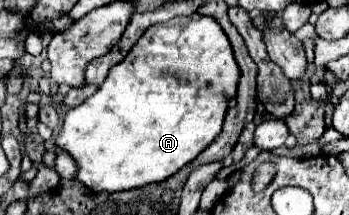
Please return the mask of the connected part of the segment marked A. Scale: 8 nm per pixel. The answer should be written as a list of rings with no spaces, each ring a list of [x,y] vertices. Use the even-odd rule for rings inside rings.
[[[194,16],[182,26],[176,44],[167,44],[155,36],[157,25],[139,38],[128,56],[114,66],[96,94],[64,114],[64,124],[56,144],[78,162],[76,180],[94,192],[118,192],[160,182],[192,162],[222,132],[230,98],[236,96],[240,66],[234,60],[232,46],[222,26],[212,16]]]

